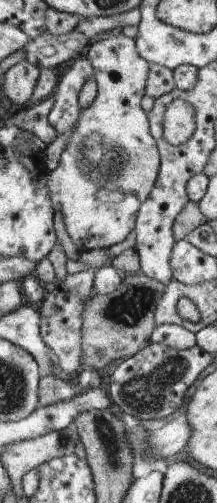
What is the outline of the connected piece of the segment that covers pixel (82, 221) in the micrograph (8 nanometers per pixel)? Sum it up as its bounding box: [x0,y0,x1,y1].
[46,34,162,253]

